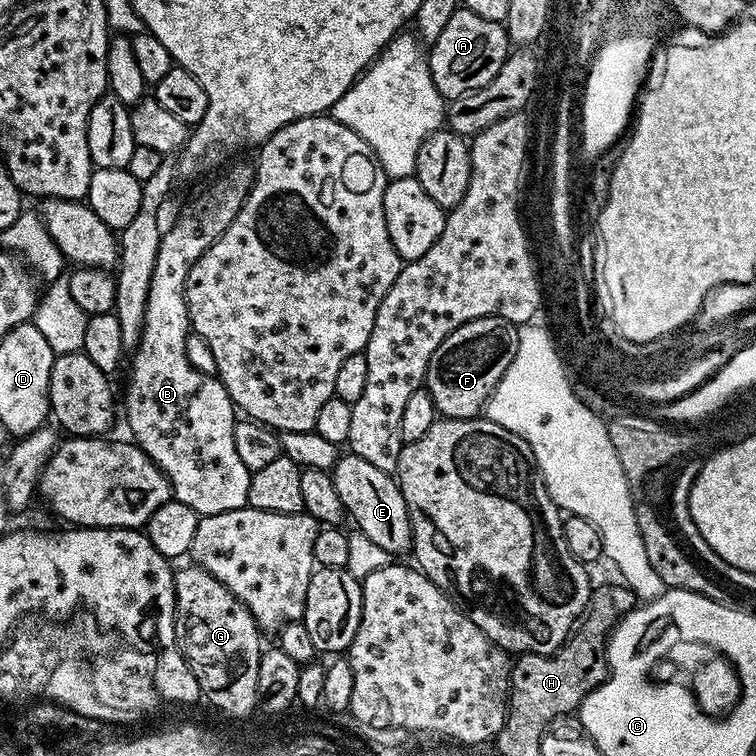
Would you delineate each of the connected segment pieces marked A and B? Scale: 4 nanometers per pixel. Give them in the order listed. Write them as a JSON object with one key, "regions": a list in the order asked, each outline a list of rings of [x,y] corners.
{"regions":[[[[461,6],[450,17],[450,22],[446,22],[442,34],[438,34],[438,38],[430,45],[426,59],[434,86],[445,98],[455,98],[470,94],[490,83],[494,74],[498,74],[498,70],[502,70],[502,62],[507,58],[509,51],[508,29],[501,21],[482,18],[482,14],[474,14],[474,10]]],[[[237,159],[233,168],[225,167],[219,173],[220,177],[209,186],[205,192],[200,192],[184,209],[180,212],[180,217],[173,222],[172,225],[163,229],[161,244],[158,246],[158,256],[155,259],[153,276],[150,278],[149,294],[145,304],[144,328],[141,330],[140,344],[137,345],[135,351],[131,353],[132,365],[128,368],[128,385],[124,388],[124,416],[128,419],[128,428],[132,431],[131,439],[142,449],[152,461],[162,470],[162,474],[168,480],[168,485],[172,488],[174,499],[178,502],[186,502],[186,506],[190,506],[190,510],[194,510],[202,516],[210,514],[226,514],[226,510],[238,510],[239,508],[248,507],[248,495],[250,494],[250,478],[252,472],[248,470],[245,463],[242,462],[241,456],[238,455],[238,449],[234,446],[234,426],[238,419],[238,409],[233,404],[230,394],[224,389],[224,384],[215,375],[207,376],[204,372],[199,372],[192,365],[192,360],[188,357],[188,336],[190,337],[190,325],[188,322],[188,303],[184,297],[184,279],[190,274],[190,270],[194,266],[194,262],[198,262],[198,258],[202,258],[202,254],[219,238],[225,230],[230,226],[230,222],[234,222],[234,218],[238,214],[238,210],[242,210],[242,206],[246,202],[246,198],[252,189],[252,183],[256,181],[256,165],[255,163]]]]}

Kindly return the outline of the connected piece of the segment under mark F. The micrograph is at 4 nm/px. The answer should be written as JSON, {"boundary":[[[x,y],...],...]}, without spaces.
{"boundary":[[[483,316],[466,322],[434,350],[424,375],[423,387],[428,389],[437,413],[449,420],[475,420],[485,411],[502,374],[518,354],[519,327],[501,316]]]}

